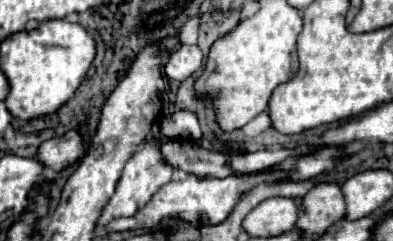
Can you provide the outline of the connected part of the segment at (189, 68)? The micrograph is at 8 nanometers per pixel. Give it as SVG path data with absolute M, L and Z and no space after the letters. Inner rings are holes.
M182 44L180 50L174 52L172 58L168 60L164 72L166 72L166 76L170 76L170 80L184 82L186 78L190 78L194 72L198 72L202 68L202 62L204 62L204 54L198 46Z

